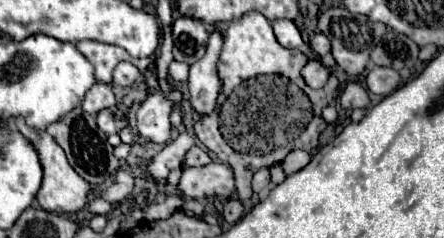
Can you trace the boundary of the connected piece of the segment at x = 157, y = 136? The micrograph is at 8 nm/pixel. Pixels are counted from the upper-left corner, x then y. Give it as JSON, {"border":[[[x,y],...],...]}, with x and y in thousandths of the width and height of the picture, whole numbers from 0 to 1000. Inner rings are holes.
{"border":[[[340,391],[309,450],[309,550],[318,576],[372,609],[385,584],[385,517],[381,483],[390,466],[390,433],[363,391]]]}

